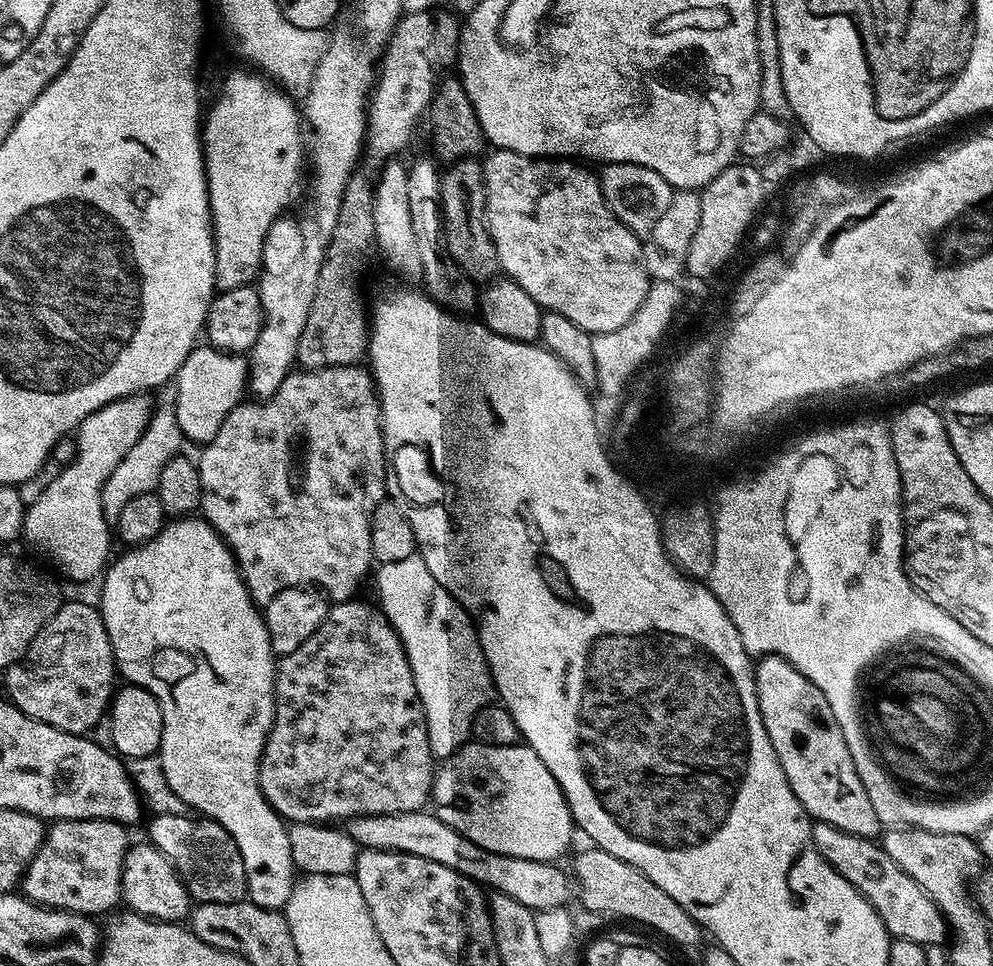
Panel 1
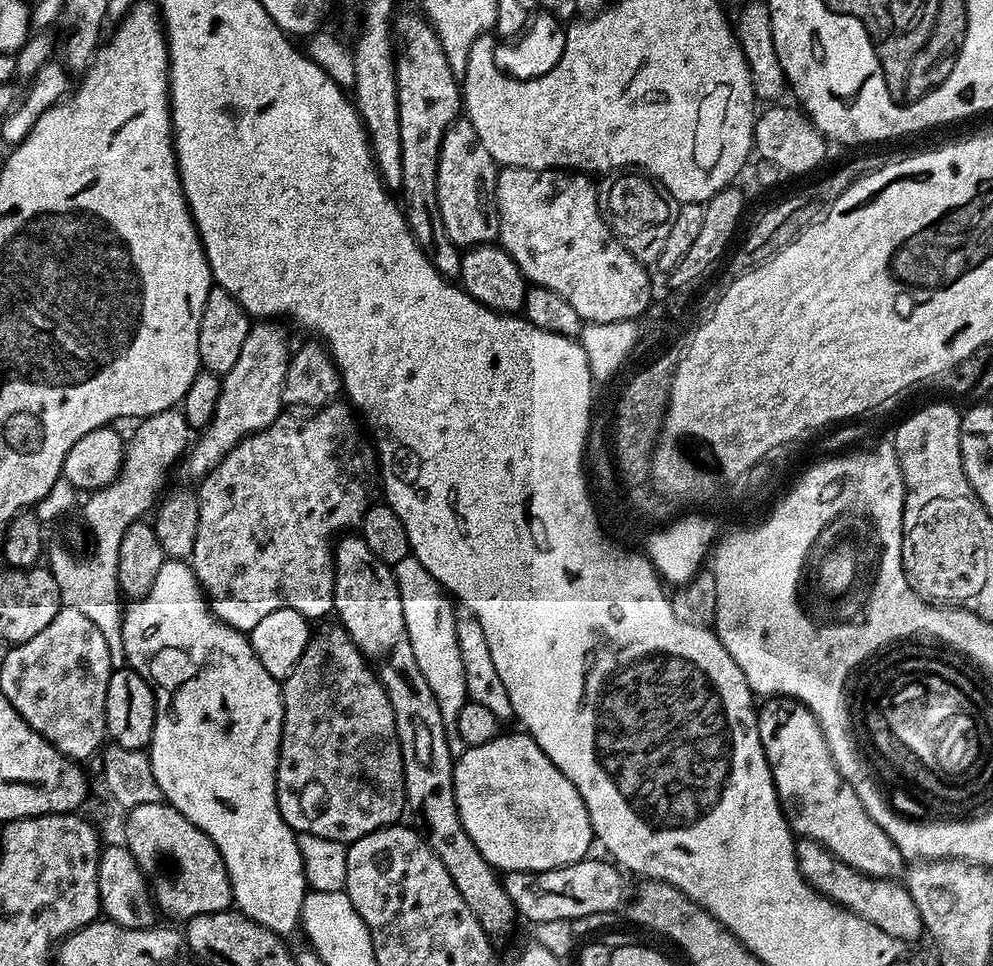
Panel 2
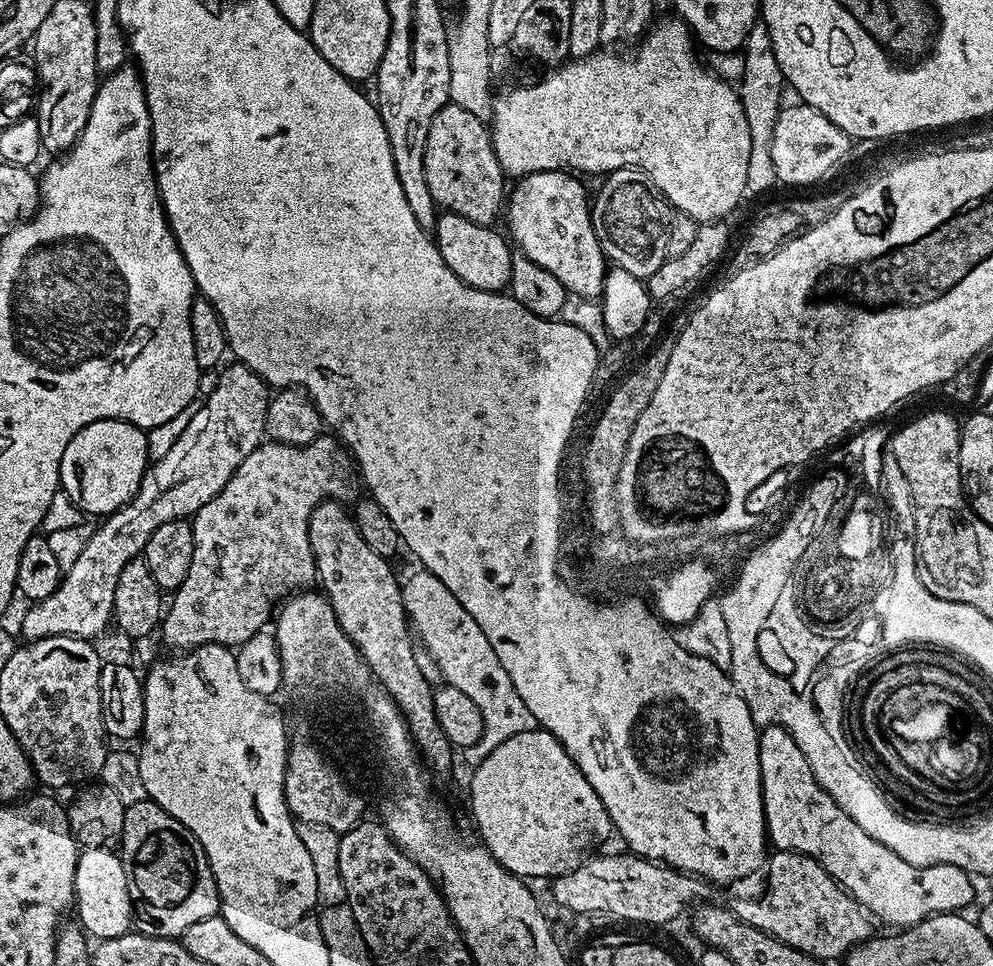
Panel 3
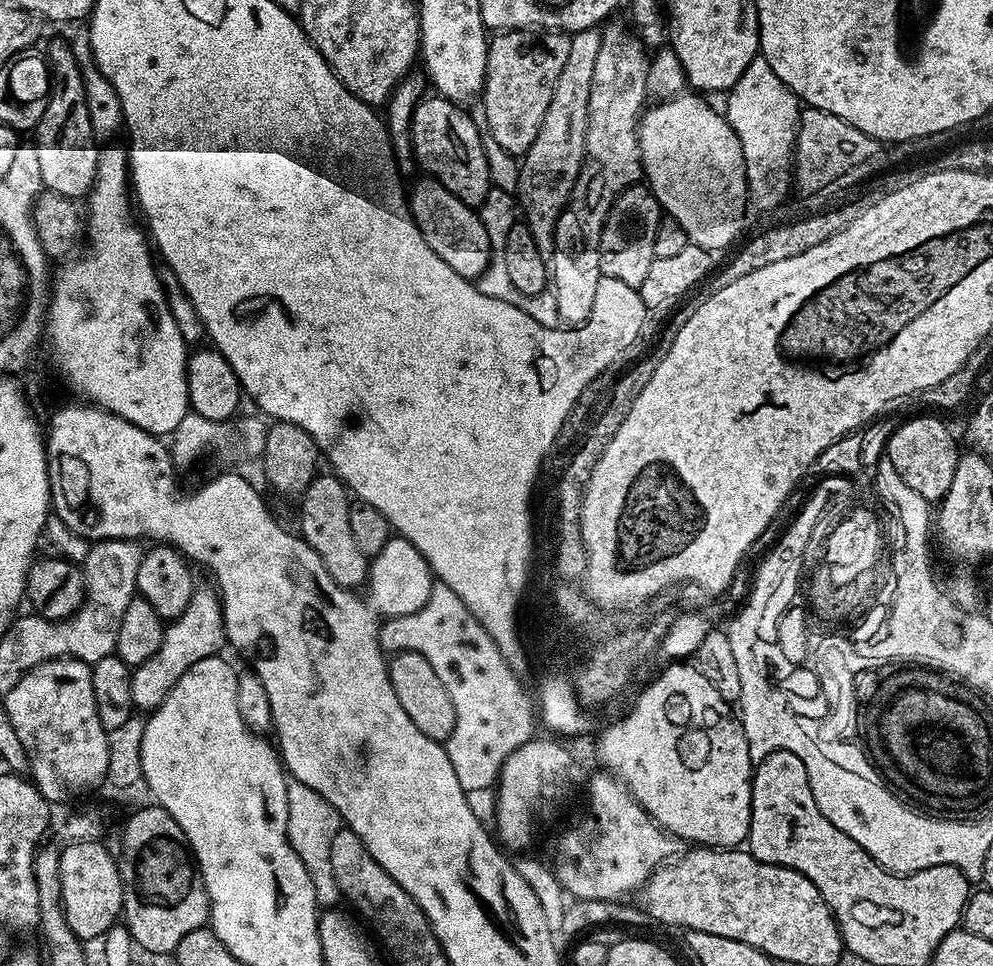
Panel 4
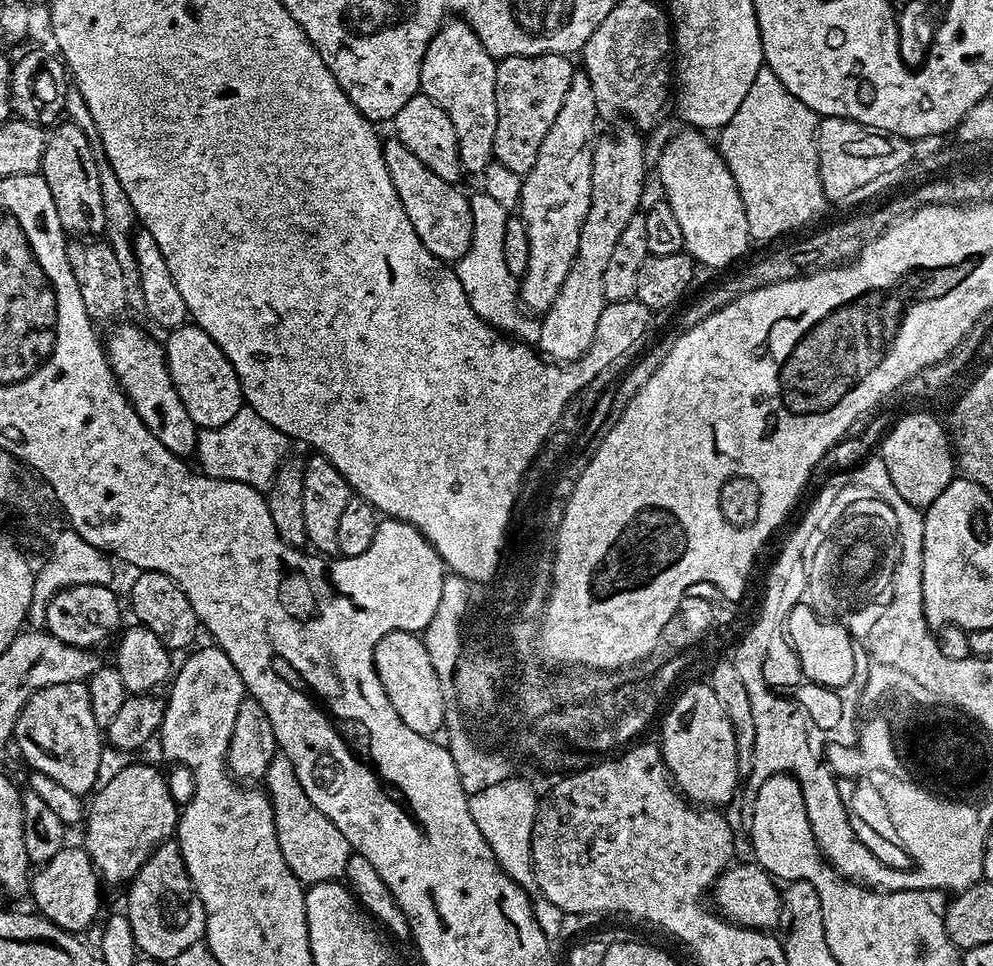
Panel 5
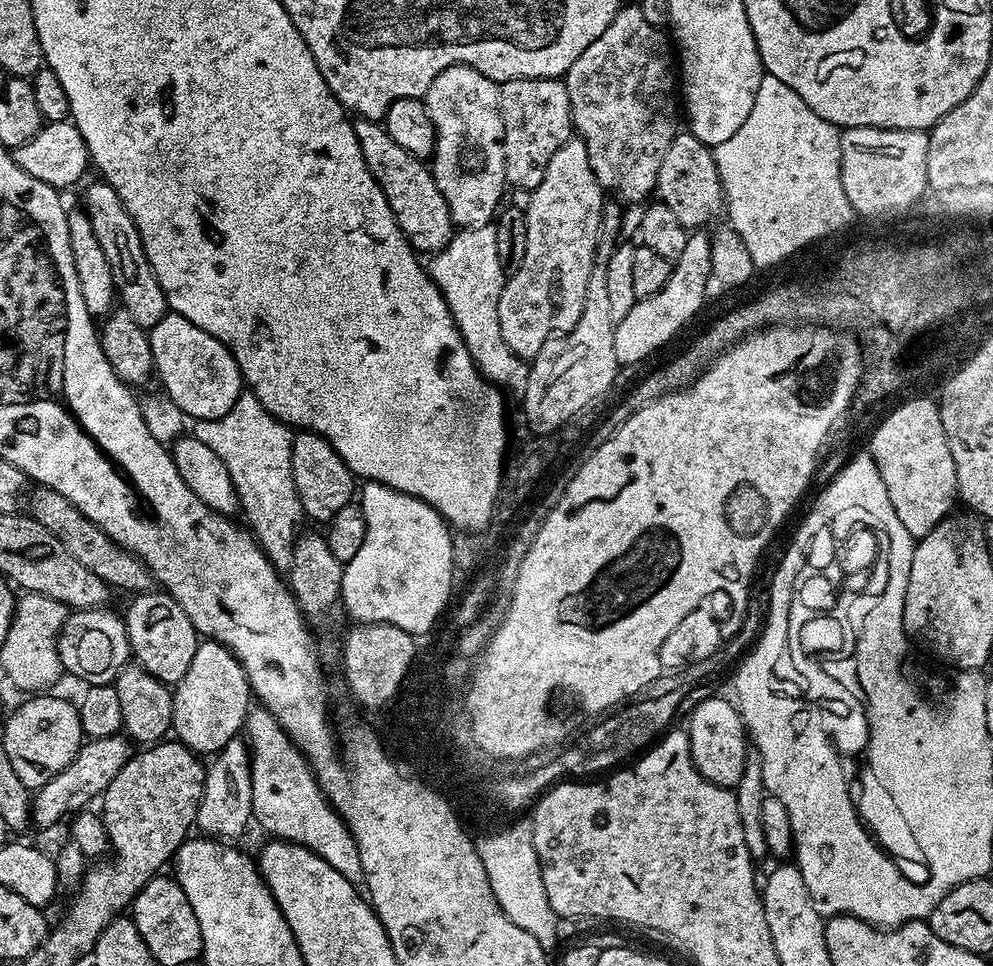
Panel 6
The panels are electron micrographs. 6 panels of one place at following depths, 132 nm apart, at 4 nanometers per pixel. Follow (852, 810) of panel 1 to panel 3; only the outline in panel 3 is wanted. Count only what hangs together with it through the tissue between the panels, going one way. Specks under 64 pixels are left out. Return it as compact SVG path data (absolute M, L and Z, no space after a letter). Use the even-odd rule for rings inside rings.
M764 730L759 733L760 737L760 785L762 786L762 794L766 797L766 836L769 841L772 840L776 843L775 847L781 852L799 852L801 848L812 848L812 852L809 855L810 858L819 860L823 863L826 874L830 874L834 879L846 889L850 895L859 902L861 906L866 910L870 910L873 917L878 918L884 924L900 924L896 926L911 926L916 924L920 920L926 919L926 917L933 915L937 912L945 910L964 910L967 906L968 900L972 900L976 896L976 888L972 884L968 884L970 880L969 873L962 871L961 868L949 868L947 866L941 866L939 868L912 868L910 862L902 862L897 860L896 855L890 852L886 846L882 846L873 836L864 835L864 831L856 827L856 824L844 824L848 815L841 812L840 808L833 804L832 799L829 796L825 796L822 789L816 787L816 779L814 774L808 767L806 758L800 755L798 750L798 742L792 740L792 735L783 730Z

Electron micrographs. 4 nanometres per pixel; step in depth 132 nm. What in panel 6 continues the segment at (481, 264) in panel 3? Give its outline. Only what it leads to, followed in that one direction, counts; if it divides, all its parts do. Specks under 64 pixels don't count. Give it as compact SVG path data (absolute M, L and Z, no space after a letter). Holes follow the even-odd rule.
M357 119L354 134L358 138L358 146L362 146L362 158L366 158L370 174L374 174L378 186L382 186L382 194L386 194L386 202L390 202L390 210L404 237L417 253L435 254L443 250L452 241L454 225L450 206L446 206L446 198L442 198L442 190L438 190L434 182L431 167L414 154L402 150L402 146L390 138L383 123Z

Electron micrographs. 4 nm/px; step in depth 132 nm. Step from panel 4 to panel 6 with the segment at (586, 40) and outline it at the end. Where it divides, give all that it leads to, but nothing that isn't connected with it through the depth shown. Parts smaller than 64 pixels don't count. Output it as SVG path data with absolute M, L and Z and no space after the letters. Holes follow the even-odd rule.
M578 138L567 140L562 146L558 146L558 150L554 152L554 158L550 158L550 166L546 166L546 175L542 178L542 182L534 189L531 189L528 200L528 208L524 212L526 218L526 250L522 258L522 266L518 266L518 270L511 273L505 279L504 289L498 298L498 322L502 322L502 338L506 338L506 346L510 346L510 350L514 350L514 354L519 356L521 360L531 362L538 354L538 350L542 350L542 346L551 336L559 336L563 333L574 330L574 326L578 326L578 318L582 318L582 306L586 302L586 286L590 286L590 274L592 267L596 262L596 246L600 243L600 223L602 222L602 214L604 213L604 205L606 203L606 193L601 188L598 178L594 178L594 170L590 170L590 154L586 154L586 146Z

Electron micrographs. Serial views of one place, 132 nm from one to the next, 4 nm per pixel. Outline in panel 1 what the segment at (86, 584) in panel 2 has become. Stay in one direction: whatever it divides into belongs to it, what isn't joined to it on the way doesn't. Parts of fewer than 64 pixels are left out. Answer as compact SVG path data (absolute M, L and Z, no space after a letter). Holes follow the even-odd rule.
M157 407L152 413L152 420L146 426L146 430L142 434L142 438L138 438L138 442L134 442L134 446L130 446L130 454L126 454L126 458L122 458L122 462L118 462L114 474L110 474L110 478L106 478L106 482L102 486L102 510L104 517L110 522L114 522L118 518L118 514L122 514L122 510L126 507L126 502L130 502L130 498L136 498L138 494L146 492L155 492L158 486L158 478L162 478L162 469L165 468L166 462L170 462L170 458L181 455L185 439L182 430L178 426L178 418L175 417L173 409Z

